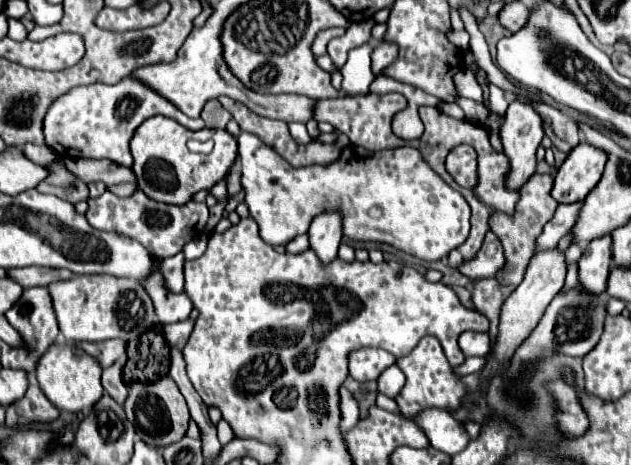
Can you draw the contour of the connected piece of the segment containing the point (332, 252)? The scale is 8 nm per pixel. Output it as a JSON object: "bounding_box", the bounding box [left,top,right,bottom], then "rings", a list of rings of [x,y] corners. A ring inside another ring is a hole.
{"bounding_box":[309,213,341,265],"rings":[[[325,213],[313,219],[309,231],[309,249],[315,251],[317,259],[327,265],[337,257],[337,247],[341,243],[341,215]]]}

